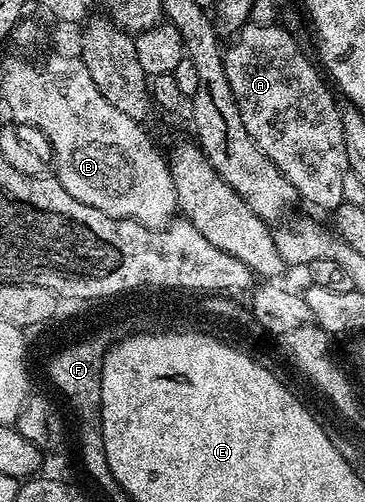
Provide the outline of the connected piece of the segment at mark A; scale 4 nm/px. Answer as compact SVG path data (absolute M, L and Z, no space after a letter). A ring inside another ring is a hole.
M242 26L232 41L236 42L231 47L228 45L223 51L225 76L229 76L229 88L233 88L233 96L237 100L241 124L245 124L245 132L253 136L253 144L257 144L257 148L261 148L261 152L265 152L265 156L273 160L273 164L283 173L285 180L293 184L296 195L302 201L304 198L323 210L334 212L344 203L341 187L349 173L345 132L341 124L343 112L340 103L335 103L336 95L325 81L320 67L307 59L307 54L299 47L298 40L280 26Z

